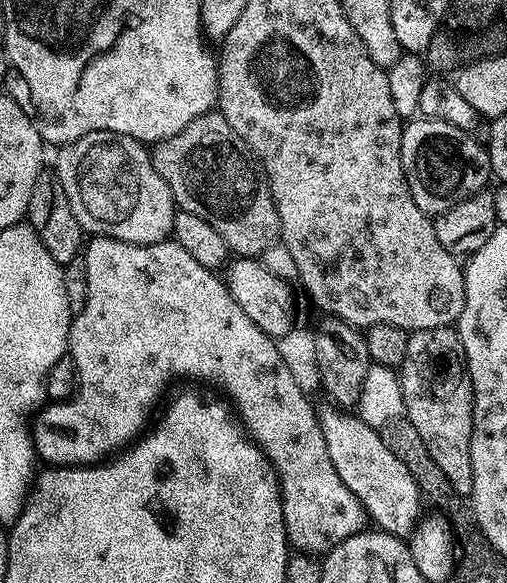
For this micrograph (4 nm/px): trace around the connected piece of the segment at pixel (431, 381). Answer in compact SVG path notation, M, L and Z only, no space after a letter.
M441 326L413 331L408 340L408 352L404 352L404 364L400 367L398 383L402 389L404 417L410 421L412 428L416 428L416 432L420 432L420 440L424 440L424 448L428 448L428 456L436 460L437 466L443 470L444 476L448 476L456 492L469 496L474 483L472 476L474 385L466 370L466 353L458 338L457 329Z

